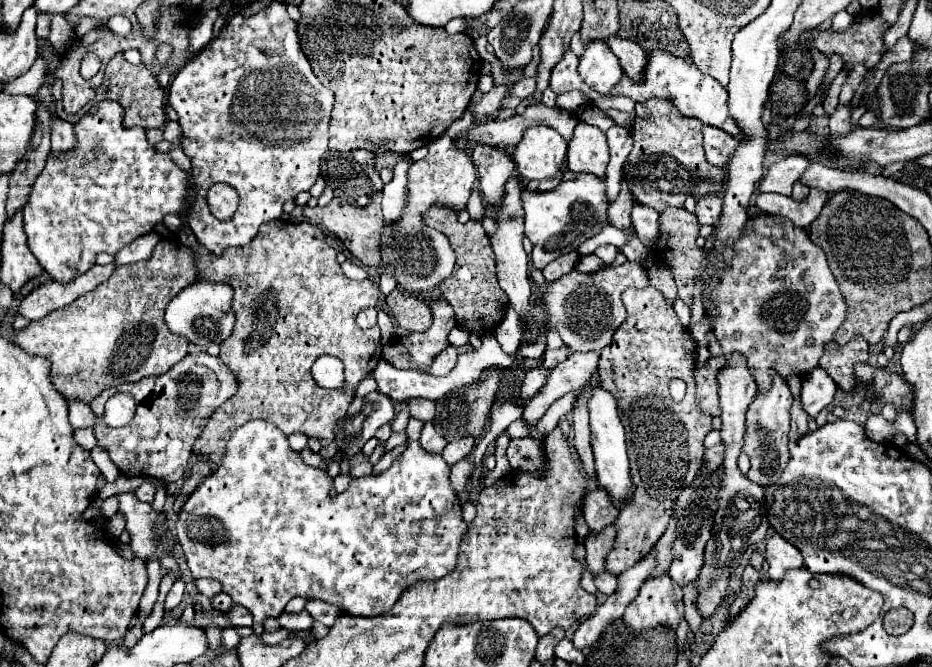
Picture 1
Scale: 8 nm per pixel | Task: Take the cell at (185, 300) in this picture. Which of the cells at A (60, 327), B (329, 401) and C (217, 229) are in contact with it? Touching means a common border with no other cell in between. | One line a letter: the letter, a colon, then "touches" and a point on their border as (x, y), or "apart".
A: touches (165, 311)
B: touches (230, 302)
C: apart

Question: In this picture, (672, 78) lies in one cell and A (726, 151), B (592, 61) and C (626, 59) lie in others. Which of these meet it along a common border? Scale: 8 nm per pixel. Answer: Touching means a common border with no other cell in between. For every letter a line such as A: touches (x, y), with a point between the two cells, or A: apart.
A: touches (723, 130)
B: touches (616, 84)
C: touches (642, 72)

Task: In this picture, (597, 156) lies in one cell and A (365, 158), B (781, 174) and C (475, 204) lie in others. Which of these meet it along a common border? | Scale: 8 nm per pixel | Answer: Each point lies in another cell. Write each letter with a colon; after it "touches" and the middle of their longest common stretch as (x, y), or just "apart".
A: apart
B: apart
C: apart

